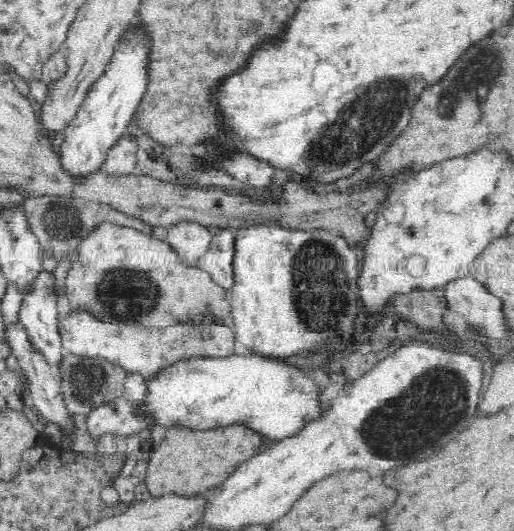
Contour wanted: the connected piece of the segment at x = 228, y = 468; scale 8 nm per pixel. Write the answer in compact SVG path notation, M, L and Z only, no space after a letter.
M240 423L206 430L172 425L168 427L165 437L170 450L160 452L160 466L148 465L145 478L146 488L154 497L166 493L195 495L212 490L222 484L241 462L257 455L264 444L262 434Z

